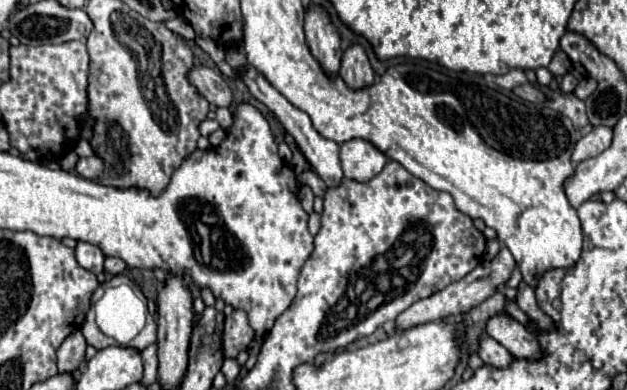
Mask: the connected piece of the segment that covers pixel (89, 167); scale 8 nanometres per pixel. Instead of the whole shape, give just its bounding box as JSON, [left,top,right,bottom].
[75,155,103,179]

